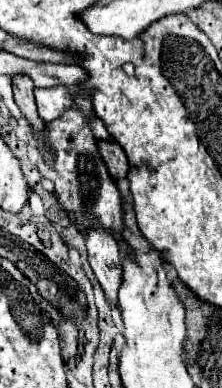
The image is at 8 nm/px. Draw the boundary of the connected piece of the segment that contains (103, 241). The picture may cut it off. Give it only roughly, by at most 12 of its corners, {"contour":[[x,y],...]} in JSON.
{"contour":[[88,231],[88,263],[118,305],[122,263],[108,231]]}

